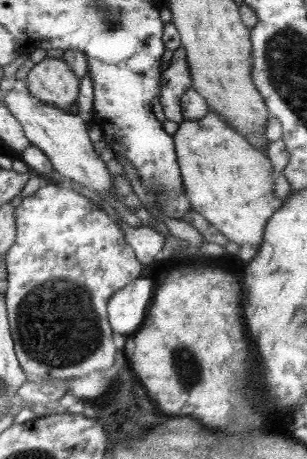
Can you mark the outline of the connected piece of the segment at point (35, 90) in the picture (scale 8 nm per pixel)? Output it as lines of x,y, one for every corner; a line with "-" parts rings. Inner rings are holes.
45,57
33,65
26,75
31,96
65,109
78,95
78,78
62,58

